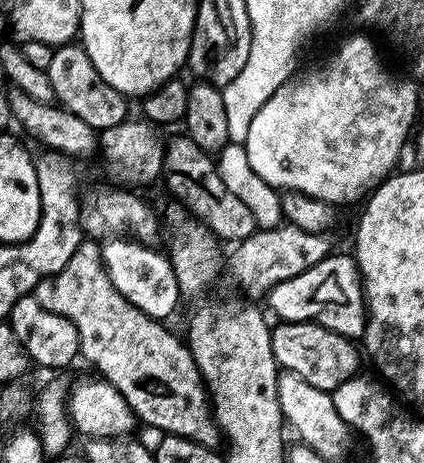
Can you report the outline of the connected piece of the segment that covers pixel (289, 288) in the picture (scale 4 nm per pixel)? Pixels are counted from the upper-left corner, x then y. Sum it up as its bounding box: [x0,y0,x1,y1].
[267,254,367,341]

